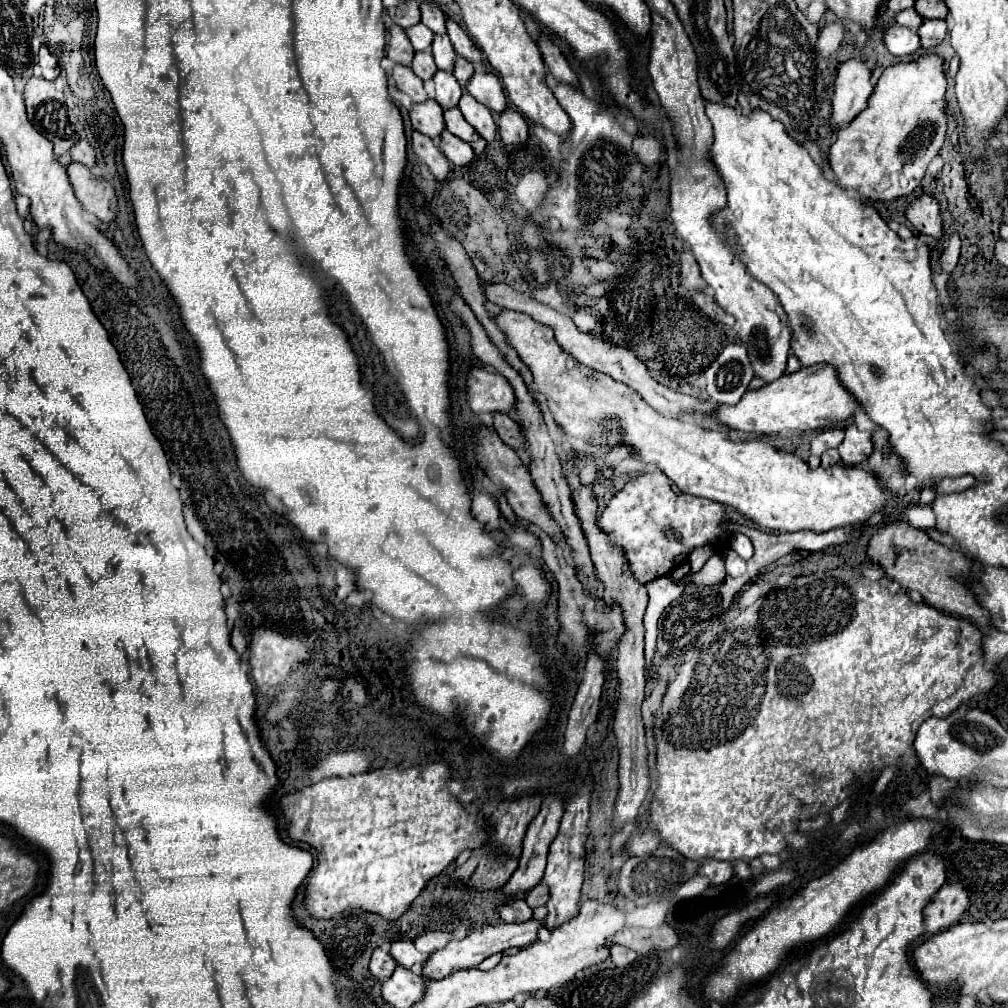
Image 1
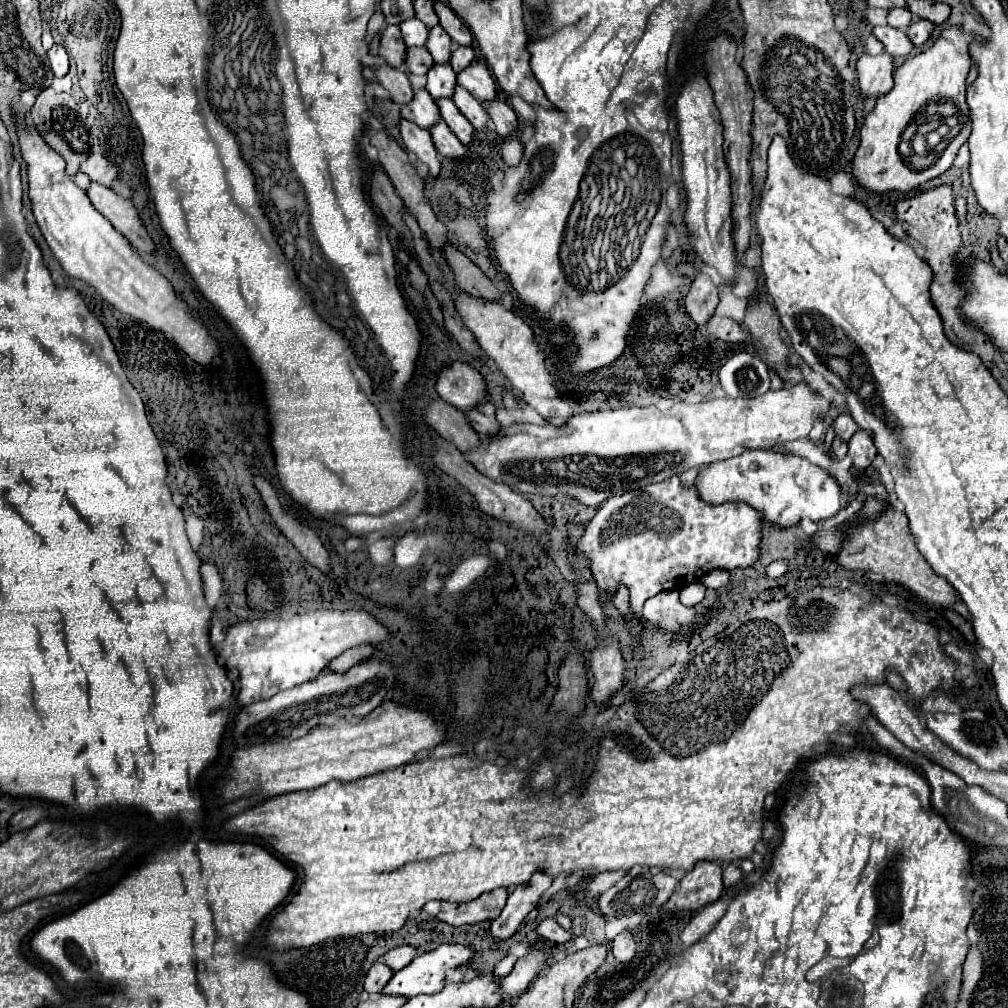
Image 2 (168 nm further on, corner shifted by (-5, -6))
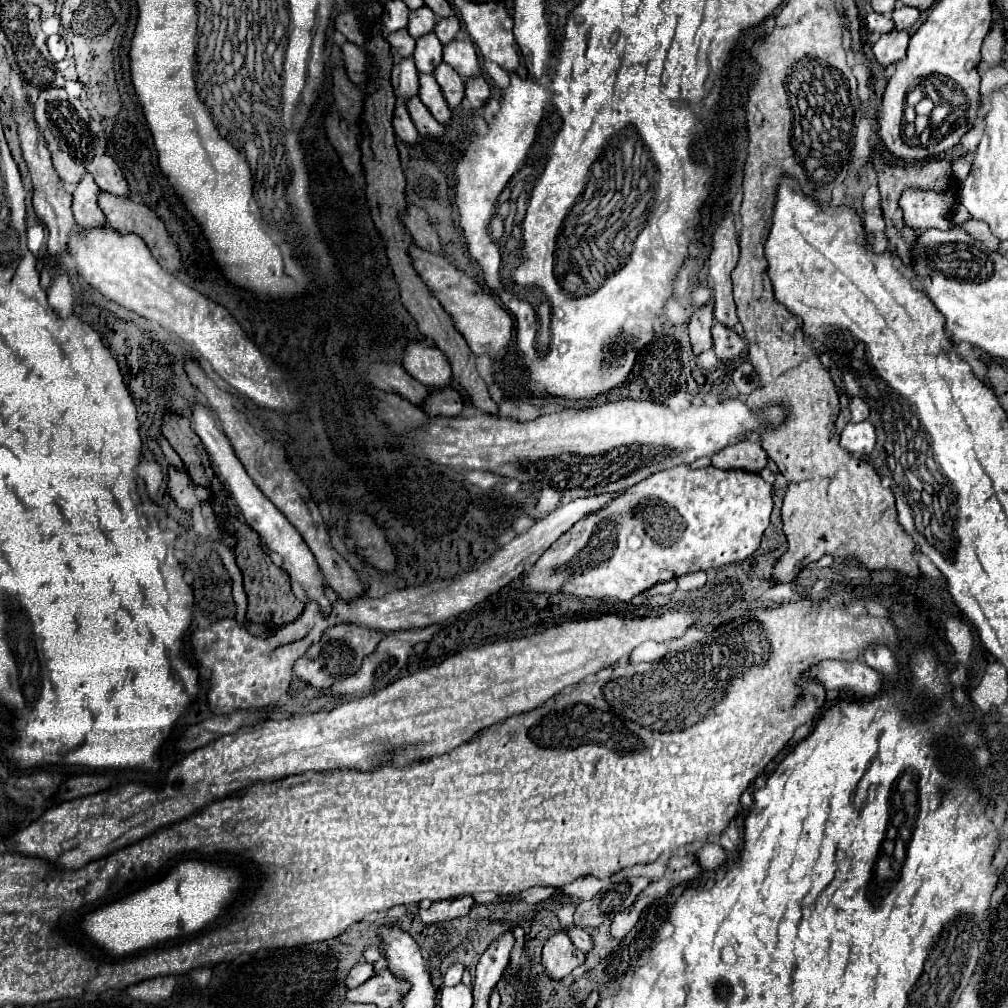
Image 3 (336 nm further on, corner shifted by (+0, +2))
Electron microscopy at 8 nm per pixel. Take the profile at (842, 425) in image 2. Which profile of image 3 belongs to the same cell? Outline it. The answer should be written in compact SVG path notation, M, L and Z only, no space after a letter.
M851 398L849 410L851 410L851 422L863 422L869 416L869 408L861 398Z

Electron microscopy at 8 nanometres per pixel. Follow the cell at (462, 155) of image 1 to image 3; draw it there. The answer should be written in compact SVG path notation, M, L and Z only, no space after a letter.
M411 98L409 104L409 114L417 126L417 130L425 136L443 136L445 134L445 126L441 126L431 114L429 110L425 108L425 104L419 100L419 98Z

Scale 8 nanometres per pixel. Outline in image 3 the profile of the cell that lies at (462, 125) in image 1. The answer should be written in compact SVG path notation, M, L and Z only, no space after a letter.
M419 74L419 84L421 84L421 90L419 90L421 102L429 108L429 112L435 116L437 122L441 122L443 126L449 126L451 124L451 110L441 94L441 88L437 86L437 80L429 74Z

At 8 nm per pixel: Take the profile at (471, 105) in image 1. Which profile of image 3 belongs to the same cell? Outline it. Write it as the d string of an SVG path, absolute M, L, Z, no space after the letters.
M445 62L437 66L435 70L435 78L445 94L445 100L451 108L457 108L461 106L463 98L465 98L465 80L461 76L455 74L453 68L449 68Z

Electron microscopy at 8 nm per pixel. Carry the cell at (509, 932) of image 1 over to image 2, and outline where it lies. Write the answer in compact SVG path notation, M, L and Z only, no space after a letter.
M440 946L432 952L420 954L406 966L404 970L398 970L392 980L382 988L382 994L392 996L404 996L412 998L418 994L434 994L442 990L446 970L464 966L474 956L474 950L468 946Z

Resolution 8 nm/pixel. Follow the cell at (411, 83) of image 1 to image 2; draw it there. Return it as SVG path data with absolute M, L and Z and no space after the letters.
M388 64L374 66L374 70L376 70L376 78L378 78L380 86L388 90L392 102L396 102L396 104L410 102L410 98L414 96L414 90L412 90L412 86L402 70L392 68Z

